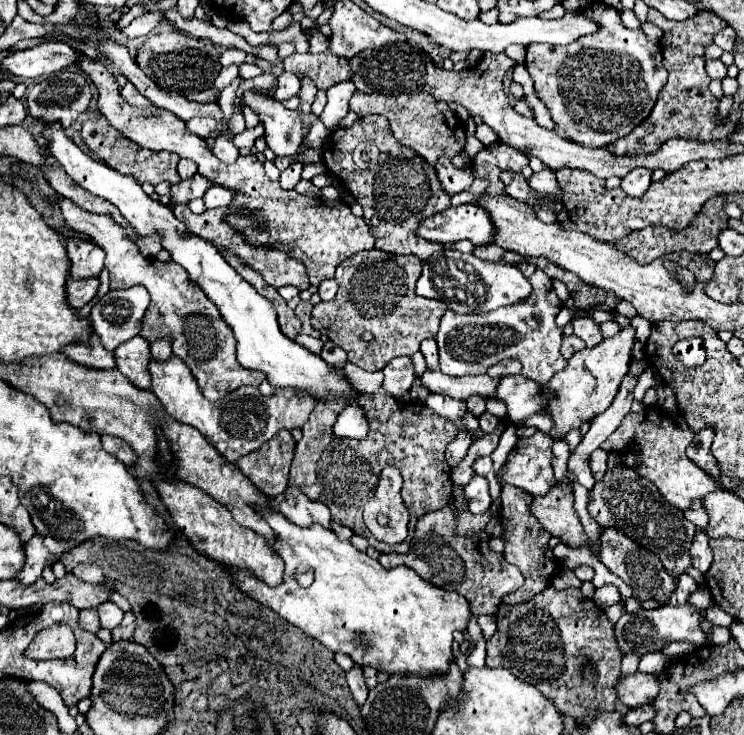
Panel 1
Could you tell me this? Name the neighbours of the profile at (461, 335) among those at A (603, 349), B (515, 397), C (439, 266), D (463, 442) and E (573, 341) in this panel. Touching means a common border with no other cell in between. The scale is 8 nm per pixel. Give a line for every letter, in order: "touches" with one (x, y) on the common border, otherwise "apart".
A: touches (555, 374)
B: touches (531, 379)
C: touches (499, 306)
D: apart
E: touches (560, 350)

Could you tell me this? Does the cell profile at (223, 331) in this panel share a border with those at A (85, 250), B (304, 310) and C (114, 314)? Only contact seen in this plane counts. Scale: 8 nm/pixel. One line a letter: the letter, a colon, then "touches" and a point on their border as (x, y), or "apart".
A: touches (99, 247)
B: apart
C: touches (147, 306)

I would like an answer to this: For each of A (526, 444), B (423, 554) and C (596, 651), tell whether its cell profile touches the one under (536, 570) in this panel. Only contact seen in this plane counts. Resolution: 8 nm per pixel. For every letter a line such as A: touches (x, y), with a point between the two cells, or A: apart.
A: touches (519, 487)
B: touches (519, 571)
C: touches (525, 600)

